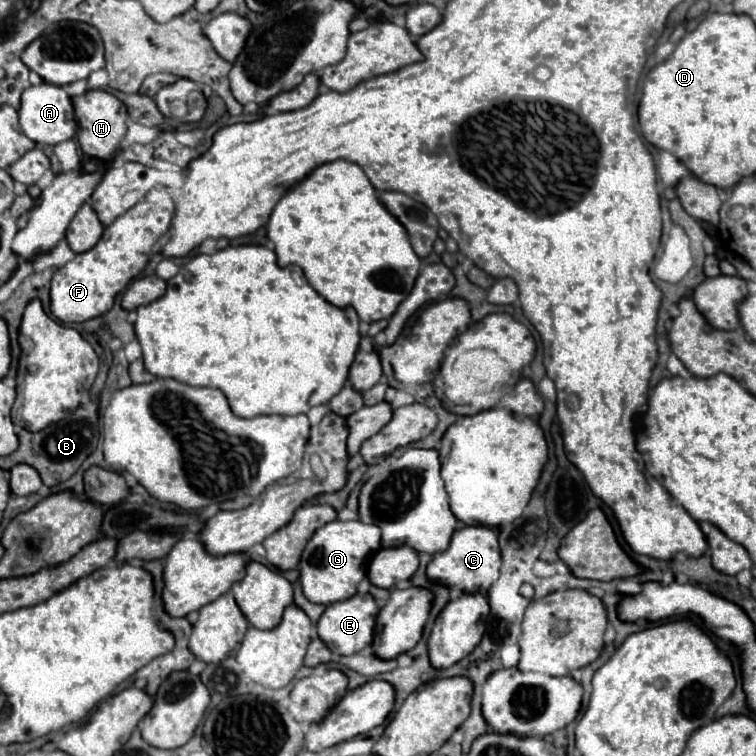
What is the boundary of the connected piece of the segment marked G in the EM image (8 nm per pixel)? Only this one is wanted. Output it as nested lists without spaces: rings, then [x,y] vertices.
[[[339,519],[323,525],[307,541],[301,555],[299,581],[305,597],[321,605],[353,597],[357,593],[357,583],[365,579],[369,557],[379,549],[381,549],[381,529],[377,529],[377,525],[367,525],[363,521],[339,521]]]

